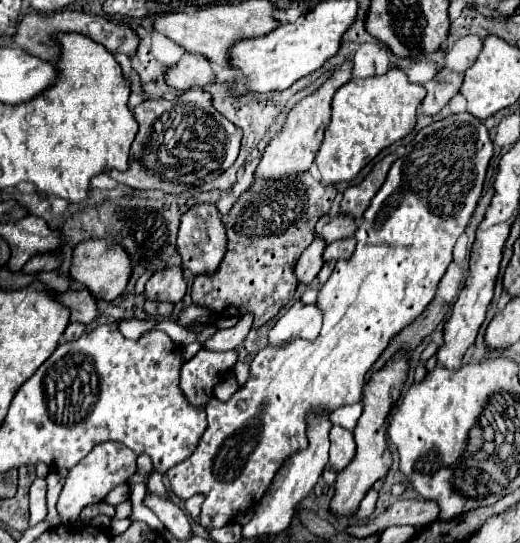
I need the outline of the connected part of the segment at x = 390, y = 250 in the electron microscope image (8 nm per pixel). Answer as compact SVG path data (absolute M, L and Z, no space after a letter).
M468 113L450 115L420 129L406 145L406 155L394 161L388 179L364 213L364 223L358 225L358 245L354 255L338 261L330 279L320 287L318 305L324 311L324 325L318 339L296 339L290 345L264 347L250 365L250 379L246 385L242 385L230 401L222 403L212 397L206 405L208 429L194 453L166 471L176 497L188 499L194 493L206 497L200 513L202 527L224 527L234 521L236 513L254 507L262 499L282 461L290 457L290 453L306 449L306 411L310 407L334 411L342 405L360 401L366 373L374 361L386 349L390 339L412 323L434 299L438 281L452 261L454 243L464 233L482 195L492 153L494 149L488 129Z

